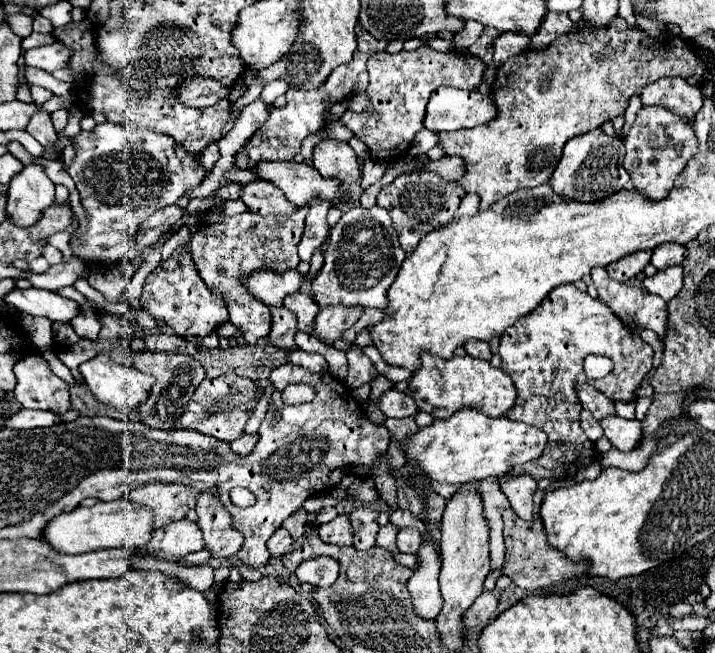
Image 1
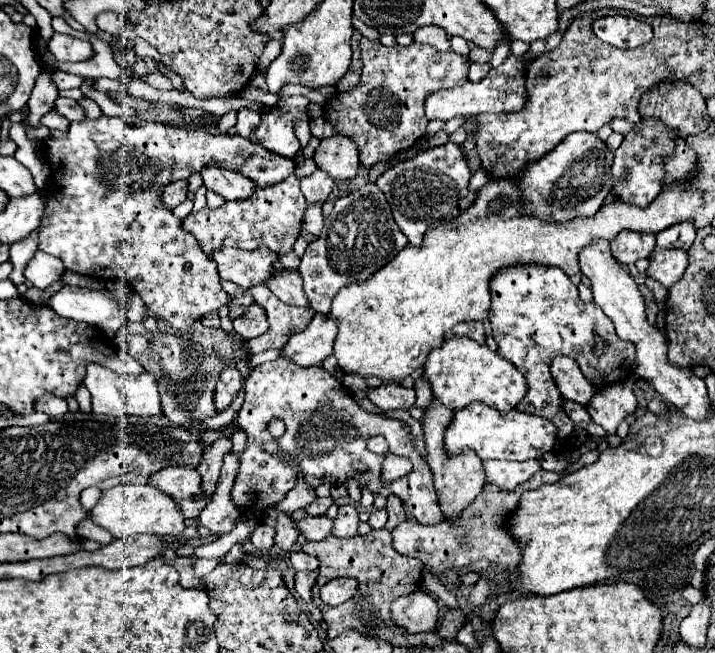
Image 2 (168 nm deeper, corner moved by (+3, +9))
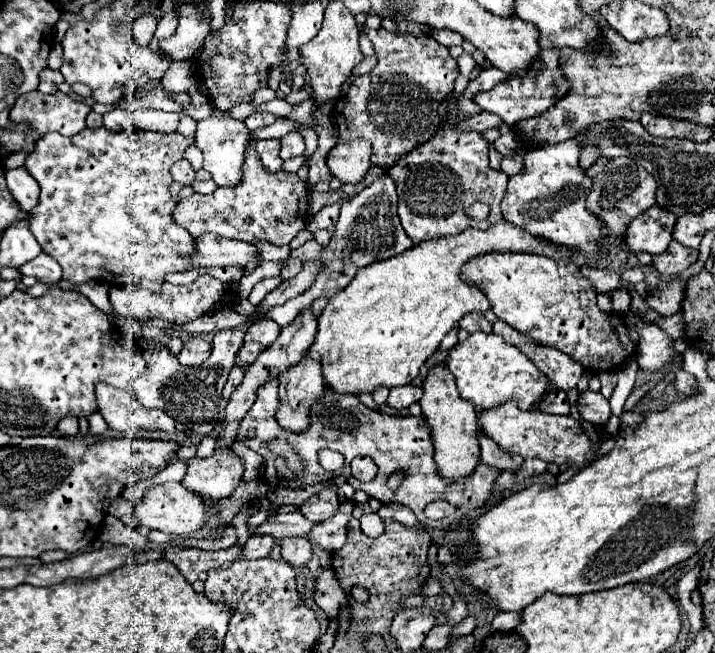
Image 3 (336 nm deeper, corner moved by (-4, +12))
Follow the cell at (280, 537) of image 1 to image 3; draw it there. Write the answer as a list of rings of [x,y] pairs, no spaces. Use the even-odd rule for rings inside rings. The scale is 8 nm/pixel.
[[[252,536],[244,546],[240,546],[242,548],[240,560],[260,560],[270,554],[272,544],[274,544],[272,536]]]

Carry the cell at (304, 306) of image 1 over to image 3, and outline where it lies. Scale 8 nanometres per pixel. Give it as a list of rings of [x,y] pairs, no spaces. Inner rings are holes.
[[[288,258],[280,276],[282,276],[282,280],[288,280],[290,276],[296,276],[300,270],[302,270],[302,262],[296,258]]]

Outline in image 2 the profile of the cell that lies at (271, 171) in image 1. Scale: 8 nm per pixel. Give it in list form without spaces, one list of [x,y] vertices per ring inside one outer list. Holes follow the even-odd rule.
[[[101,115],[99,119],[83,119],[81,123],[71,123],[69,129],[63,133],[63,131],[51,131],[51,135],[45,139],[45,149],[47,149],[47,161],[51,165],[51,179],[53,179],[53,185],[57,183],[61,187],[61,193],[55,197],[55,193],[47,193],[47,209],[45,209],[45,215],[47,217],[47,225],[41,227],[41,233],[39,233],[39,249],[43,249],[45,253],[51,253],[51,255],[57,255],[63,265],[75,273],[83,273],[83,275],[97,275],[97,279],[103,279],[103,281],[109,281],[109,279],[121,279],[121,281],[129,281],[135,291],[141,295],[141,299],[145,301],[147,309],[151,311],[151,315],[155,317],[161,317],[165,319],[167,323],[171,323],[173,329],[189,329],[193,323],[197,323],[203,315],[211,313],[211,311],[217,311],[221,309],[223,305],[227,305],[229,301],[229,295],[223,291],[221,287],[221,277],[217,275],[217,265],[213,263],[213,259],[205,257],[205,253],[201,251],[197,239],[193,239],[193,235],[181,231],[181,219],[177,219],[171,211],[167,211],[165,207],[159,207],[161,205],[161,195],[163,195],[163,187],[177,181],[177,179],[189,179],[191,175],[195,173],[201,173],[203,167],[209,167],[209,165],[217,165],[217,167],[227,167],[227,169],[235,169],[239,173],[243,173],[245,177],[253,179],[259,187],[271,187],[273,183],[281,183],[281,179],[289,177],[289,175],[295,175],[295,169],[297,169],[297,163],[293,159],[285,159],[277,153],[271,153],[271,151],[265,151],[265,147],[257,145],[257,143],[251,143],[249,139],[243,139],[239,135],[211,135],[211,133],[203,133],[203,131],[187,131],[187,129],[181,129],[181,127],[169,127],[169,125],[163,125],[163,123],[149,123],[149,121],[141,121],[137,117],[107,117],[107,115]]]

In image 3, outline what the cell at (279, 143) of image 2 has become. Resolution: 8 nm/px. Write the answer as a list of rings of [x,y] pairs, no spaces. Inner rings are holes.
[[[284,136],[282,138],[282,148],[280,148],[280,158],[282,160],[300,156],[302,152],[304,152],[304,140],[302,140],[302,136]]]

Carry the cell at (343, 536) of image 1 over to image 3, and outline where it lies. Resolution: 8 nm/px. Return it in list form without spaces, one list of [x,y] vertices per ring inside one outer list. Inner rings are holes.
[[[300,510],[292,512],[292,514],[272,514],[268,516],[256,530],[252,536],[274,536],[276,540],[288,538],[288,536],[306,536],[310,532],[310,528],[314,526],[314,522],[310,522]]]

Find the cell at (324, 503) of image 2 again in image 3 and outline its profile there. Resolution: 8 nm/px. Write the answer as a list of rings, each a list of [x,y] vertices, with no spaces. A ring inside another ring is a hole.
[[[326,488],[314,496],[310,496],[302,506],[300,506],[300,512],[310,518],[310,522],[322,522],[326,518],[332,518],[336,508],[340,506],[338,502],[338,496],[334,490]]]

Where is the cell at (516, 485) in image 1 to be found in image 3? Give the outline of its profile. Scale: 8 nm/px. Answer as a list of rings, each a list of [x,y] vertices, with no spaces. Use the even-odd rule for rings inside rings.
[[[478,432],[478,440],[480,440],[480,460],[484,464],[496,466],[500,470],[514,470],[522,464],[520,456],[508,456],[496,442],[488,440],[488,436],[484,436],[482,432]]]

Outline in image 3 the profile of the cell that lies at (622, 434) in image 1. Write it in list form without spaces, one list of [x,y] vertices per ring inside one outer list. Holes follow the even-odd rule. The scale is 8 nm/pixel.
[[[592,390],[582,392],[578,396],[576,406],[578,406],[580,416],[590,424],[604,424],[612,414],[608,400],[600,392],[592,392]]]

